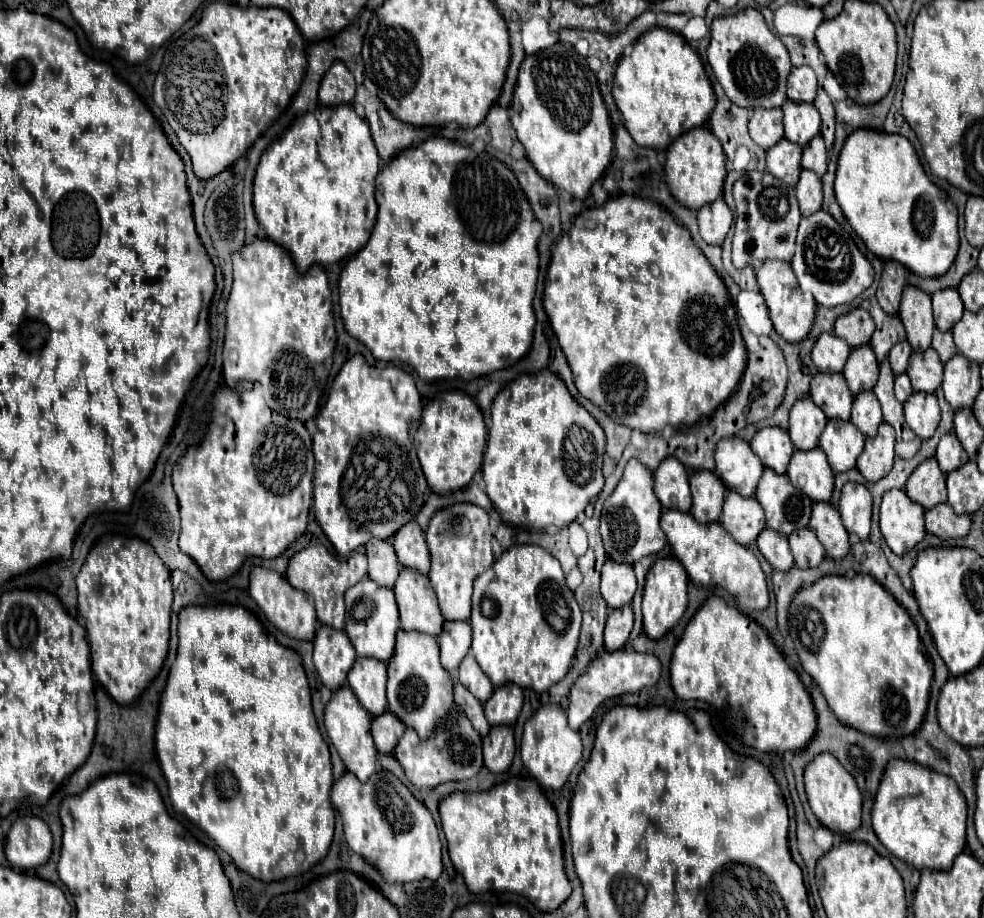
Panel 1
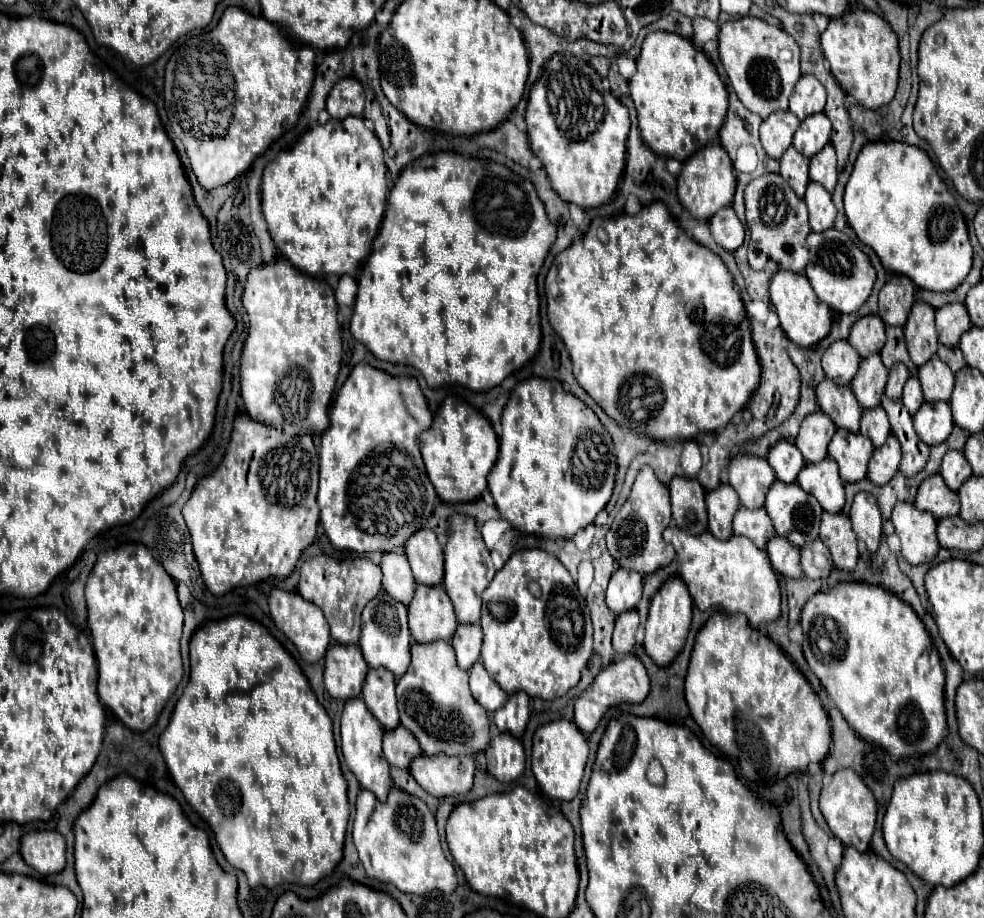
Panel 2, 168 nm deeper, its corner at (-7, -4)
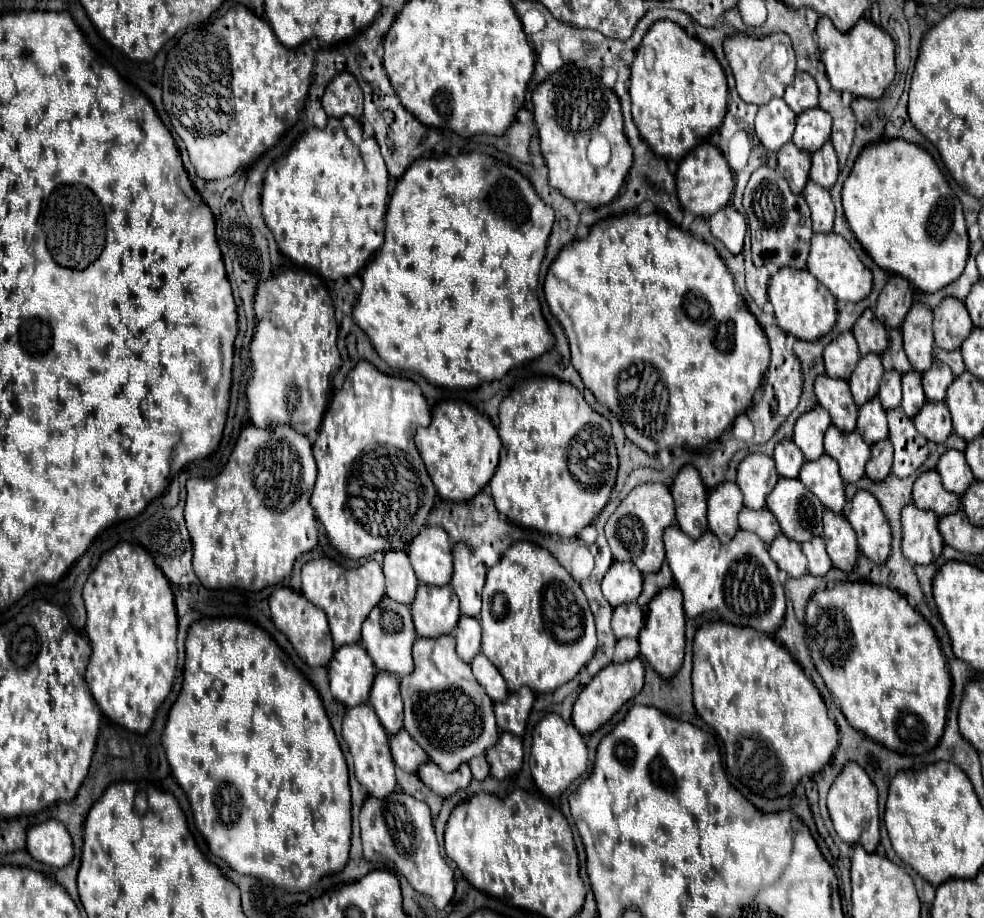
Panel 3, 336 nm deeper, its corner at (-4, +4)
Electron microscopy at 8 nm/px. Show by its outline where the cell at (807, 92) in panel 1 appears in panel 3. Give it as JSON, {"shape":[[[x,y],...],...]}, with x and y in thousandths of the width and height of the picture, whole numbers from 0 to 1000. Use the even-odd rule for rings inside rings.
{"shape":[[[810,78],[808,87],[798,96],[796,109],[808,124],[814,124],[830,115],[830,105],[832,100],[830,100],[830,92],[826,83],[822,83],[820,78]]]}

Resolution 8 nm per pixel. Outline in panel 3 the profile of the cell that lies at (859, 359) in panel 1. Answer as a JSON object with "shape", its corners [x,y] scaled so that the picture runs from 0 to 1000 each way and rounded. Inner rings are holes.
{"shape":[[[881,386],[873,392],[869,405],[863,412],[865,429],[867,429],[867,436],[871,442],[877,442],[881,436],[891,431],[897,405],[899,403],[897,403],[895,390],[891,386]]]}

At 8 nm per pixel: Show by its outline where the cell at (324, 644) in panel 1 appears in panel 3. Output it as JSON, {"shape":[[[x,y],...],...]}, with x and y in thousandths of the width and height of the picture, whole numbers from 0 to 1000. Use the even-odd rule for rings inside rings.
{"shape":[[[367,702],[347,704],[334,721],[336,756],[349,769],[359,771],[375,763],[383,728]]]}

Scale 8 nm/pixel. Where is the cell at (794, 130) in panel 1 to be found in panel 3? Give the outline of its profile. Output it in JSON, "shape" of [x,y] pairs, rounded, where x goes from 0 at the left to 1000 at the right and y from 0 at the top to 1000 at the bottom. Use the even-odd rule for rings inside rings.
{"shape":[[[834,118],[818,120],[810,126],[806,157],[818,166],[832,163],[845,148],[845,126]]]}

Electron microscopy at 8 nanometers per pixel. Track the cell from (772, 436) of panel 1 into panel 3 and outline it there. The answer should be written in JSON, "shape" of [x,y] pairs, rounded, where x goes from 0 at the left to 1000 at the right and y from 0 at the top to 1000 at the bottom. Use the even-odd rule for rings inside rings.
{"shape":[[[796,479],[794,484],[790,484],[786,499],[788,499],[788,505],[790,505],[790,514],[796,521],[810,521],[814,508],[818,505],[816,495],[806,484],[806,479]]]}

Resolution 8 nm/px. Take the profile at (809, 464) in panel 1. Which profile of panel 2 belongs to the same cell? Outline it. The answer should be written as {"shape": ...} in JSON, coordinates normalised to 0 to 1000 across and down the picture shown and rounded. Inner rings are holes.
{"shape":[[[837,499],[829,505],[819,505],[809,523],[817,536],[829,540],[833,551],[841,558],[854,558],[858,551],[858,525],[852,519],[850,503]]]}

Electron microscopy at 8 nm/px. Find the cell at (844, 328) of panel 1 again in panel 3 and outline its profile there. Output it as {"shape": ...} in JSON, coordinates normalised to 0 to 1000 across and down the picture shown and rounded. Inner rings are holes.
{"shape":[[[879,338],[869,357],[867,357],[869,370],[873,375],[873,383],[879,388],[883,383],[889,386],[897,386],[901,381],[903,375],[903,366],[901,366],[901,357],[889,346],[889,342],[885,338]]]}

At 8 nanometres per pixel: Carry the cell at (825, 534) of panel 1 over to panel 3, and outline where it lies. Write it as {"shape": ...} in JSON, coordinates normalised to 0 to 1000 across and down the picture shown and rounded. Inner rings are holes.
{"shape":[[[838,556],[836,588],[847,617],[857,623],[865,623],[873,608],[873,597],[871,597],[869,580],[857,560]]]}

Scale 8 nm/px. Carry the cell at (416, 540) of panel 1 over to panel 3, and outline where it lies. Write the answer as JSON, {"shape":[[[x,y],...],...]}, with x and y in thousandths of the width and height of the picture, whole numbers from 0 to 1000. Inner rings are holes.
{"shape":[[[432,573],[416,595],[416,610],[426,634],[452,638],[460,625],[460,597],[456,582],[446,573]]]}

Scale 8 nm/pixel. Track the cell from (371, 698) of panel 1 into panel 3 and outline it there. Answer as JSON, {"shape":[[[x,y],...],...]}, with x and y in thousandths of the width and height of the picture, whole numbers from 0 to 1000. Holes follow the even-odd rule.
{"shape":[[[383,732],[383,741],[379,743],[375,767],[383,776],[387,789],[393,795],[395,802],[403,800],[410,793],[410,763],[408,763],[408,756],[405,756],[405,739],[403,736],[399,736],[395,732]]]}

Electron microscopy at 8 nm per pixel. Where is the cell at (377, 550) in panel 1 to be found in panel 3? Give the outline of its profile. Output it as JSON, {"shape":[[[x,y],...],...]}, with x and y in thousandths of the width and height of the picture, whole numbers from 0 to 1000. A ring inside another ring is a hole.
{"shape":[[[391,601],[389,623],[393,630],[393,649],[416,660],[422,654],[426,636],[416,606],[412,601]]]}

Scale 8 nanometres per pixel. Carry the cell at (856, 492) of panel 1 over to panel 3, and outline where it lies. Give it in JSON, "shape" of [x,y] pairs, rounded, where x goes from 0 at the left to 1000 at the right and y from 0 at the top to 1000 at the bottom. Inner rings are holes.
{"shape":[[[873,534],[867,540],[861,566],[871,580],[875,603],[887,614],[897,614],[905,601],[905,573],[889,540],[881,534]]]}

